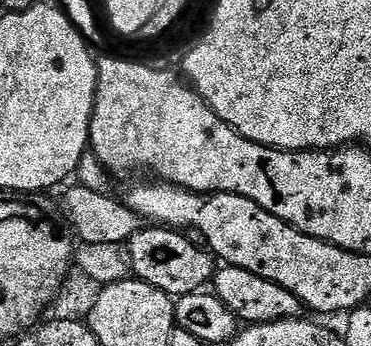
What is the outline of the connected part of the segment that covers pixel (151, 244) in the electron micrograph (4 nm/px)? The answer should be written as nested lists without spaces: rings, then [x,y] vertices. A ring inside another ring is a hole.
[[[145,228],[131,236],[128,248],[130,266],[134,269],[133,277],[171,296],[199,293],[205,287],[202,285],[205,282],[207,285],[216,273],[216,259],[209,249],[194,245],[190,237],[177,230]]]

